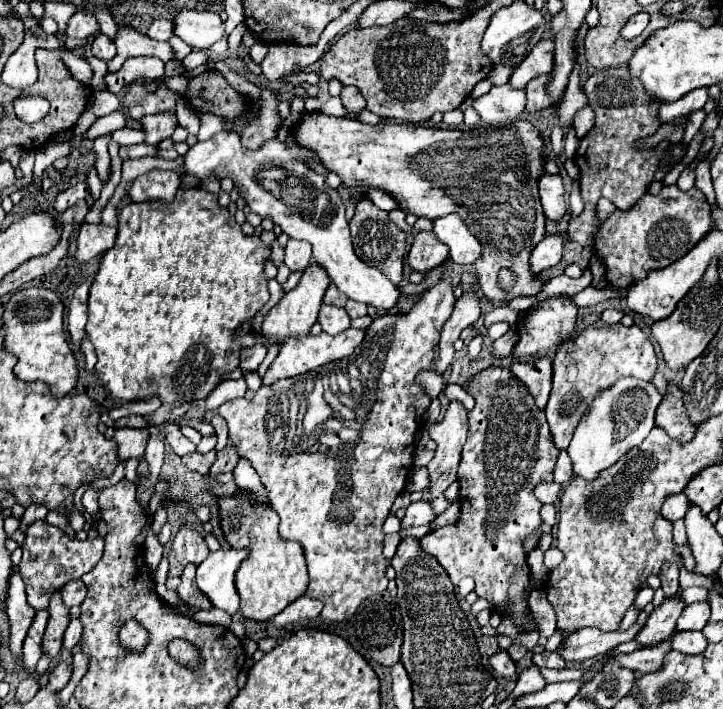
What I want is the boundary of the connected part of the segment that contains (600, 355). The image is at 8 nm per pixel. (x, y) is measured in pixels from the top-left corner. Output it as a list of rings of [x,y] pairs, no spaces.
[[[602,320],[594,322],[580,334],[576,334],[576,350],[568,354],[566,350],[554,356],[554,378],[552,378],[552,392],[546,406],[546,418],[550,430],[554,434],[556,448],[568,448],[574,428],[578,420],[588,410],[592,396],[600,390],[608,388],[614,378],[620,376],[634,376],[640,380],[652,380],[656,374],[656,352],[650,338],[644,334],[640,326],[624,326],[624,324],[606,324]]]

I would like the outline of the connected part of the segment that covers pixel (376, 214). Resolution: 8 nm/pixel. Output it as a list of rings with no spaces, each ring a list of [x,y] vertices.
[[[368,198],[358,200],[354,218],[350,220],[350,232],[352,232],[356,256],[362,262],[366,262],[368,266],[376,266],[384,276],[390,278],[392,284],[398,286],[402,280],[402,260],[404,260],[404,252],[406,252],[406,234],[388,220],[388,212],[376,208]]]

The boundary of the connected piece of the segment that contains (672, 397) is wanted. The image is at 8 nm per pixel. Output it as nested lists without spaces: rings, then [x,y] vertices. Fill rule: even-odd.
[[[674,384],[668,386],[668,394],[662,398],[656,410],[656,426],[664,428],[672,438],[688,442],[696,434],[696,424],[692,424],[684,412],[682,390]]]

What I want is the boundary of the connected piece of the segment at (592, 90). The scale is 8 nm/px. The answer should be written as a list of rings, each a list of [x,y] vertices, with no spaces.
[[[626,66],[604,68],[592,74],[584,82],[584,92],[588,96],[588,104],[596,114],[594,128],[580,140],[574,162],[580,168],[580,194],[584,202],[584,210],[578,218],[574,218],[568,226],[568,238],[578,242],[580,246],[592,246],[592,230],[596,230],[596,202],[600,198],[608,198],[616,208],[628,210],[636,200],[640,200],[648,184],[654,180],[654,172],[662,154],[654,154],[654,150],[636,152],[634,142],[648,134],[654,134],[660,126],[656,120],[660,102],[648,102],[644,88],[636,78],[628,74]]]

